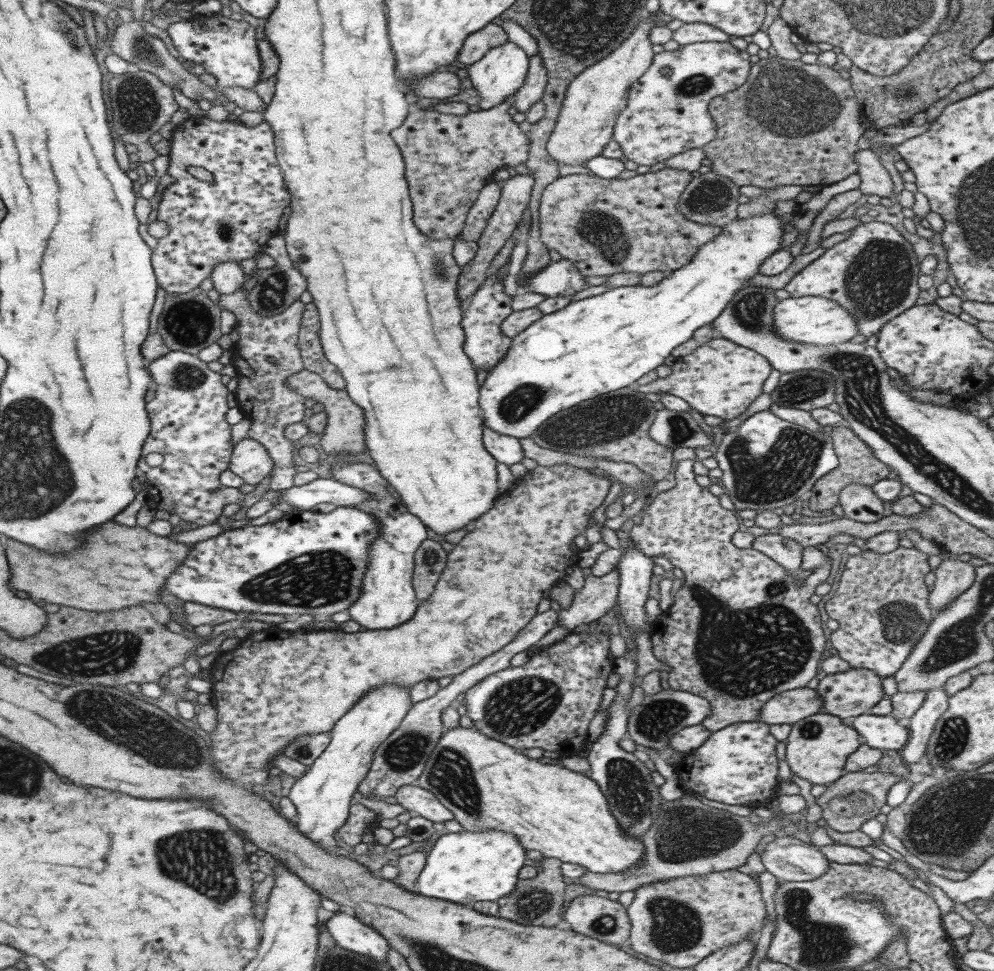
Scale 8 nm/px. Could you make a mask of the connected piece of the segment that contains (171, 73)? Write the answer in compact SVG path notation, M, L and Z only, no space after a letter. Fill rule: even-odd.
M132 20L128 23L122 23L115 30L114 34L109 35L108 43L110 50L116 56L120 56L126 62L132 62L132 66L140 71L150 72L162 80L167 86L175 87L182 95L187 96L194 101L208 100L219 103L222 100L229 100L238 105L244 111L260 113L266 109L265 103L259 98L254 89L243 88L242 86L230 86L229 88L216 87L211 88L200 80L199 76L191 74L180 62L180 58L170 55L166 44L156 35L150 35L140 25L140 21Z

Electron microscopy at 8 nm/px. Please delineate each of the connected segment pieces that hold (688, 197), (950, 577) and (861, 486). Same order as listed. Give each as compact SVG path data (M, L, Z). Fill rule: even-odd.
M709 171L694 177L678 198L679 210L686 220L706 224L707 226L724 227L737 218L740 205L740 187L732 181L732 177L720 176L720 173Z
M941 549L942 563L936 568L936 582L929 597L934 613L944 609L952 600L965 592L976 579L977 568L970 562L956 560L955 554Z
M852 483L839 492L839 504L843 506L844 516L861 523L873 523L884 518L884 501L874 493L872 486L864 483Z

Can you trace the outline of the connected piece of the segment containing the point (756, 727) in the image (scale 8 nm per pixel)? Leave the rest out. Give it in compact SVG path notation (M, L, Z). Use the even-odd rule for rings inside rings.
M758 720L752 722L734 723L730 726L714 731L708 740L690 751L682 762L675 766L679 780L686 791L702 795L710 800L724 802L724 804L741 804L752 808L764 807L777 798L778 758L776 745L778 740L772 736L770 725Z

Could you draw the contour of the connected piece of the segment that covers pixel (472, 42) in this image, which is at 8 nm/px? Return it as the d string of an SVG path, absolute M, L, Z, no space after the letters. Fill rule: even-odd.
M490 22L482 30L470 34L464 40L457 59L464 65L474 64L484 57L490 49L496 45L502 45L508 40L508 35L502 26Z

